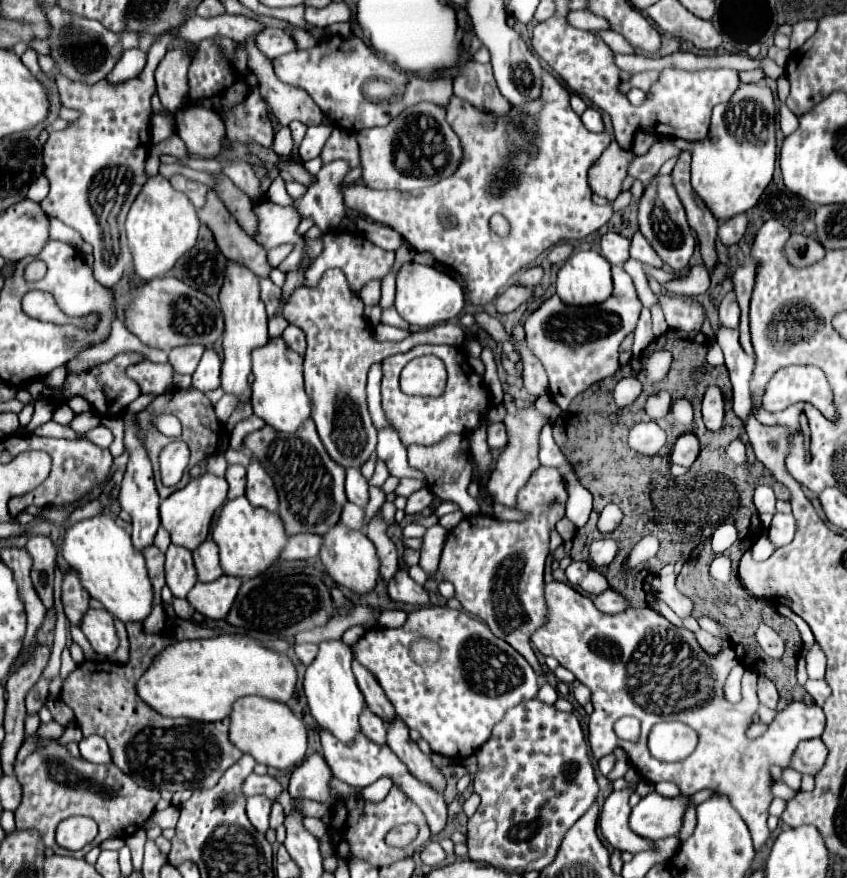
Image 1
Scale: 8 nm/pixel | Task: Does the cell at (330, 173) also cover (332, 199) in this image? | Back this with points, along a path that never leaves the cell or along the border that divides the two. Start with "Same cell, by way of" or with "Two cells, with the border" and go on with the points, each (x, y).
Same cell, by way of (329, 185)

